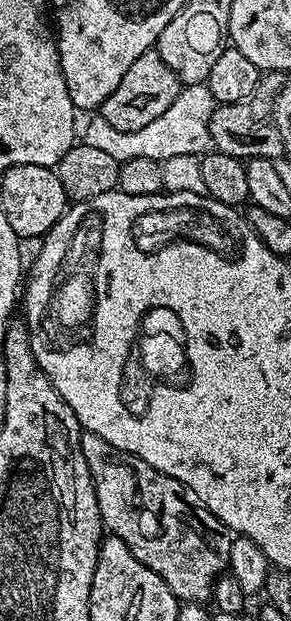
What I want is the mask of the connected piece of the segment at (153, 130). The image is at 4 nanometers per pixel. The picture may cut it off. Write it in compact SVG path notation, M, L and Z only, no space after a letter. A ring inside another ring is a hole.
M187 84L181 88L174 104L145 128L134 131L118 130L107 124L104 118L94 115L89 118L91 120L85 131L82 131L82 141L94 149L103 150L120 162L133 160L134 157L147 157L163 163L170 157L179 155L201 156L211 148L209 121L215 108L216 102L207 84Z

